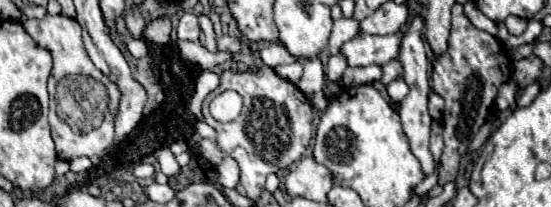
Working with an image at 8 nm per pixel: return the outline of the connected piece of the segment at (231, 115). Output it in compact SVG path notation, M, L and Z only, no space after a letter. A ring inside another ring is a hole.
M224 92L216 96L210 104L210 112L216 120L220 122L230 122L234 120L242 110L242 98L236 92Z

